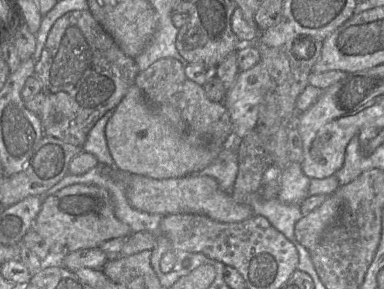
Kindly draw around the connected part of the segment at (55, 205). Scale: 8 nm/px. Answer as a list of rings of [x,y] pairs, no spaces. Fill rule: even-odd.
[[[81,183],[64,187],[45,198],[33,229],[48,246],[51,259],[61,259],[80,249],[100,247],[107,240],[127,238],[132,233],[130,227],[115,216],[106,189]]]

